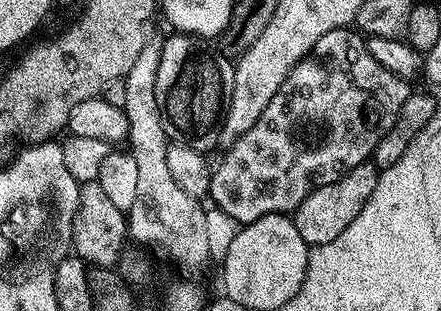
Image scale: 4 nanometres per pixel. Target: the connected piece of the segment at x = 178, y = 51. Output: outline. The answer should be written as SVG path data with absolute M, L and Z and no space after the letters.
M170 35L167 41L161 42L162 50L160 51L160 67L156 71L156 103L160 107L160 119L164 123L164 131L166 132L167 138L171 142L187 145L192 147L196 151L201 153L209 154L210 148L215 148L218 145L220 139L220 131L224 127L224 119L228 115L228 103L232 103L232 79L234 78L234 66L235 62L231 58L226 57L223 53L215 51L213 48L205 49L201 40L195 39L189 35Z

